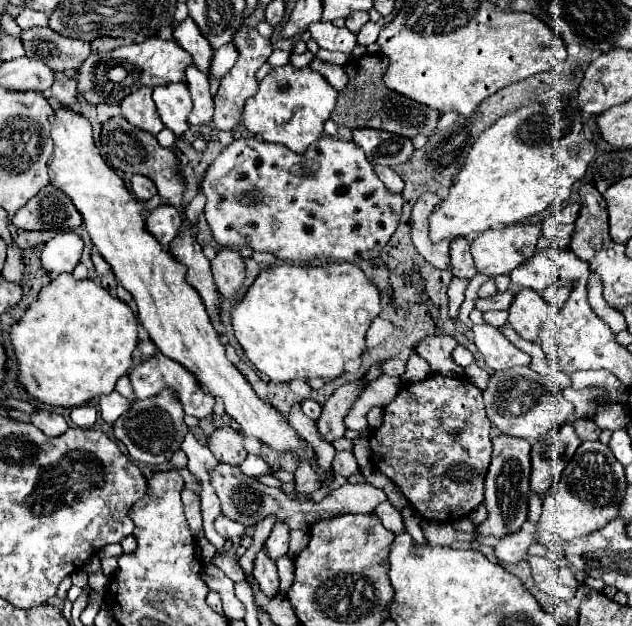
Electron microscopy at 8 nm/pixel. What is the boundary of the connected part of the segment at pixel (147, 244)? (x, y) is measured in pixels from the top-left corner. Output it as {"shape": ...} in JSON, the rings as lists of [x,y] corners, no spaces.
{"shape":[[[55,104],[55,116],[51,118],[51,138],[55,142],[53,156],[49,160],[51,184],[63,190],[83,216],[83,224],[91,236],[93,246],[111,264],[113,274],[123,288],[127,288],[137,302],[139,320],[149,332],[153,344],[169,358],[181,362],[191,370],[205,392],[221,398],[225,412],[243,428],[245,434],[259,438],[277,452],[295,452],[299,460],[311,458],[313,450],[299,438],[299,434],[283,422],[283,416],[261,402],[245,376],[225,356],[225,346],[217,330],[213,328],[209,314],[185,280],[187,268],[179,264],[163,246],[157,244],[155,236],[147,232],[143,206],[129,194],[125,182],[105,164],[93,136],[91,124],[79,112],[71,112]]]}

